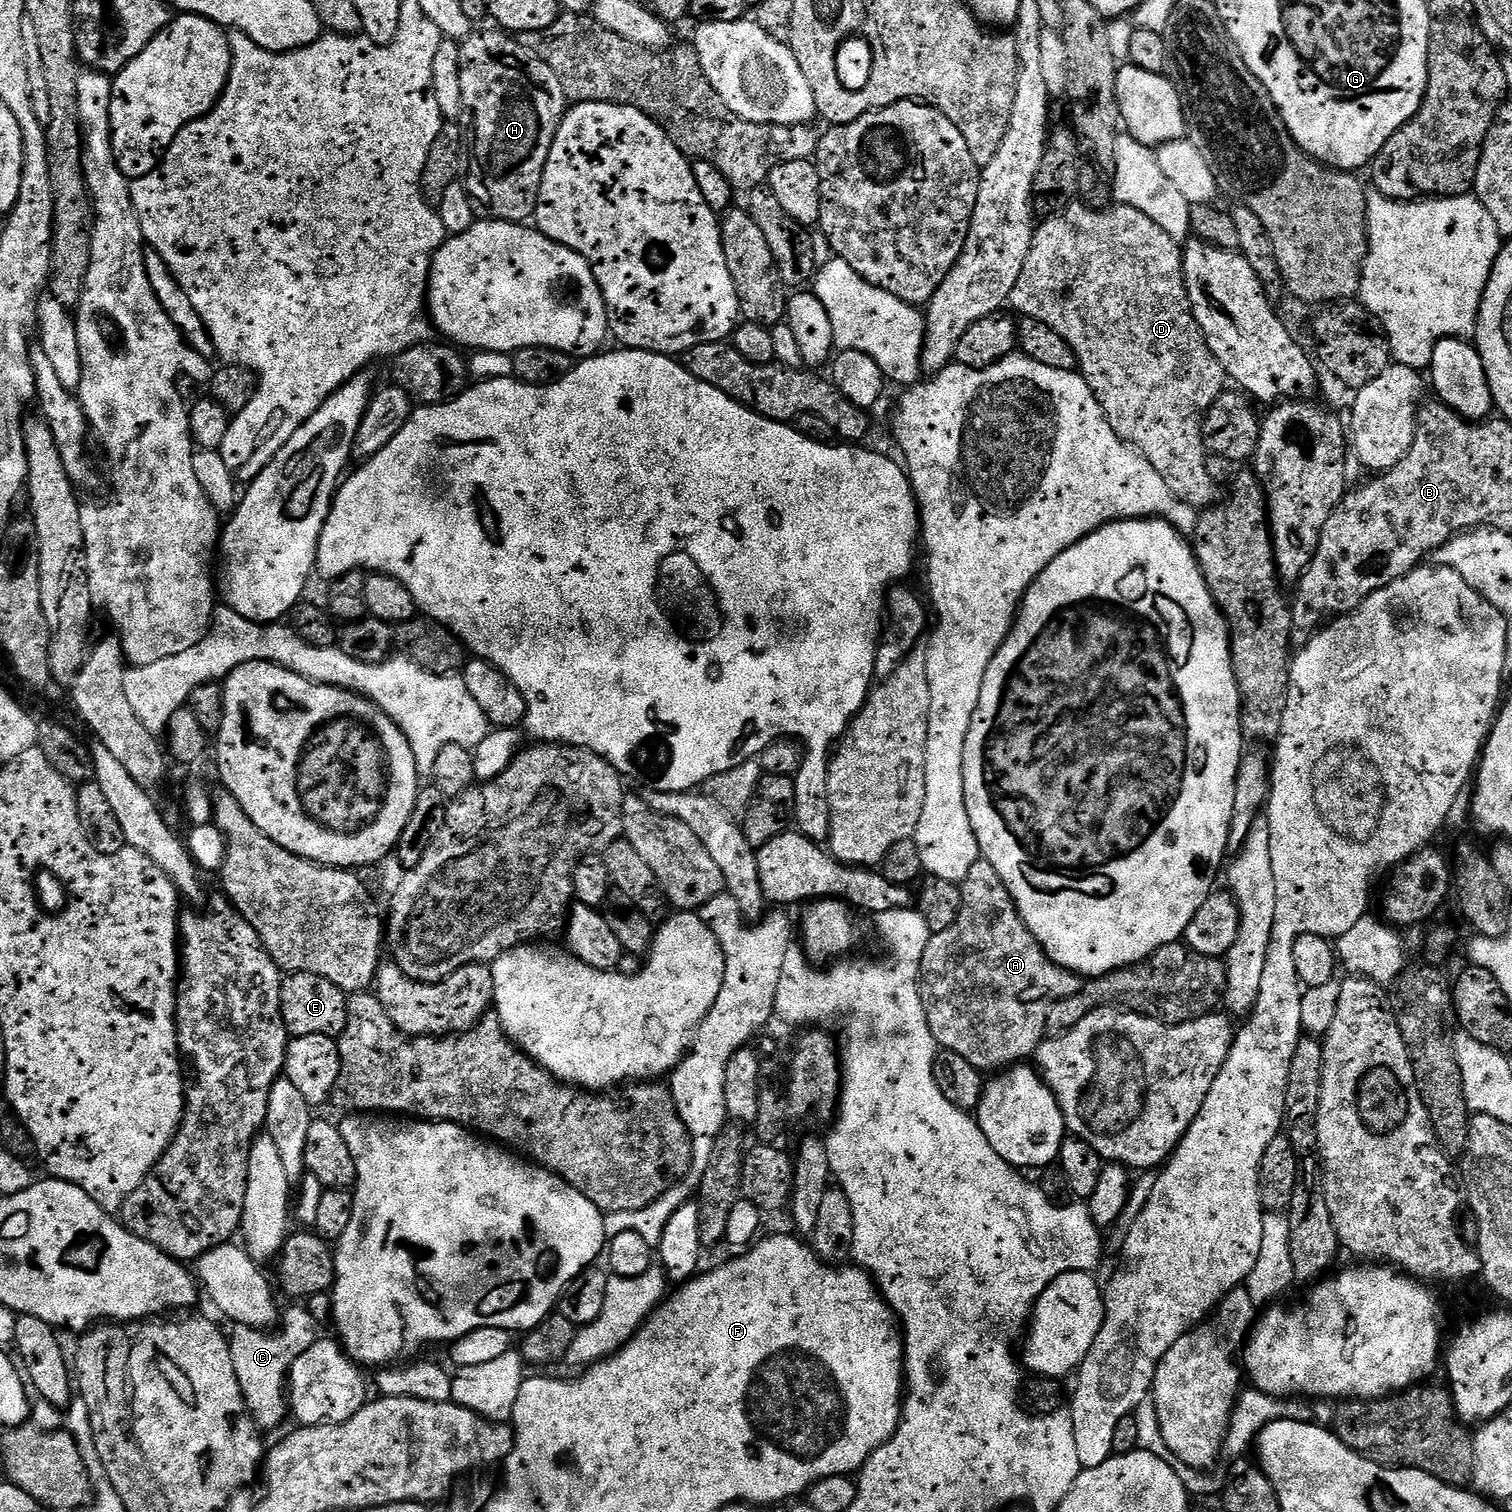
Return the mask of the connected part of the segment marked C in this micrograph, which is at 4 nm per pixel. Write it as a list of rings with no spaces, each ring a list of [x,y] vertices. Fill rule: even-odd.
[[[304,1308],[283,1309],[282,1319],[275,1330],[235,1325],[228,1336],[230,1358],[234,1358],[234,1374],[238,1374],[238,1386],[242,1386],[244,1404],[252,1421],[261,1430],[276,1428],[290,1412],[290,1400],[286,1395],[286,1377],[291,1373],[294,1362],[318,1338],[316,1320]]]

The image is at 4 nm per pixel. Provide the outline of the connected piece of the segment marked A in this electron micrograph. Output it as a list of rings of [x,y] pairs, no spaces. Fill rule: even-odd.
[[[983,858],[976,860],[959,886],[961,906],[954,926],[933,932],[922,954],[922,1010],[926,1010],[930,1034],[934,1034],[943,1051],[966,1058],[970,1066],[985,1074],[996,1074],[1035,1057],[1046,1039],[1046,1014],[1050,1006],[1062,998],[1070,998],[1070,994],[1078,994],[1082,980],[1076,973],[1058,966],[1042,950],[1026,922],[1022,922],[1002,878],[998,878],[998,870],[990,862]]]

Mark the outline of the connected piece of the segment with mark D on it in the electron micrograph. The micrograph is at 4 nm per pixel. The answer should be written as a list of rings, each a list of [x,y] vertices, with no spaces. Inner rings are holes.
[[[1073,202],[1066,208],[1061,208],[1059,212],[1047,217],[1044,224],[1035,229],[1032,234],[1032,245],[1030,254],[1026,254],[1026,266],[1022,266],[1022,274],[1018,274],[1018,282],[1014,282],[1012,291],[1011,307],[1016,307],[1020,311],[1021,317],[1029,316],[1035,320],[1046,322],[1050,330],[1062,334],[1066,342],[1070,342],[1070,350],[1074,350],[1078,371],[1084,377],[1085,382],[1090,386],[1094,398],[1102,406],[1104,417],[1110,422],[1114,434],[1122,438],[1126,444],[1131,444],[1136,451],[1142,453],[1146,462],[1158,470],[1162,482],[1174,490],[1174,494],[1182,502],[1186,502],[1192,508],[1203,510],[1211,508],[1218,499],[1218,485],[1206,474],[1204,461],[1206,459],[1206,449],[1204,447],[1204,415],[1210,410],[1210,406],[1220,393],[1225,391],[1226,377],[1224,368],[1214,358],[1202,330],[1192,313],[1188,288],[1184,285],[1184,257],[1181,245],[1162,226],[1155,222],[1150,222],[1142,210],[1134,210],[1125,204],[1116,204],[1103,210],[1090,208],[1083,202]]]

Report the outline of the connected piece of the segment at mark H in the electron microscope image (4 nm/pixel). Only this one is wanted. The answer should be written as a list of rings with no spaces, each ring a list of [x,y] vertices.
[[[495,30],[496,32],[480,32],[473,31],[467,40],[460,44],[460,73],[462,74],[462,102],[465,109],[476,111],[476,149],[473,150],[472,156],[476,159],[476,164],[467,165],[466,168],[466,187],[469,196],[481,209],[485,208],[487,215],[494,220],[505,220],[511,224],[519,224],[527,221],[535,213],[536,203],[538,202],[538,194],[542,186],[542,174],[546,170],[546,158],[550,158],[550,146],[554,146],[554,138],[558,134],[560,124],[564,121],[564,114],[569,107],[570,101],[564,97],[562,90],[562,82],[558,82],[558,74],[554,74],[554,70],[550,70],[550,66],[546,66],[546,62],[542,62],[530,50],[526,50],[526,46],[522,46],[519,39],[515,35],[509,34],[503,30]]]

